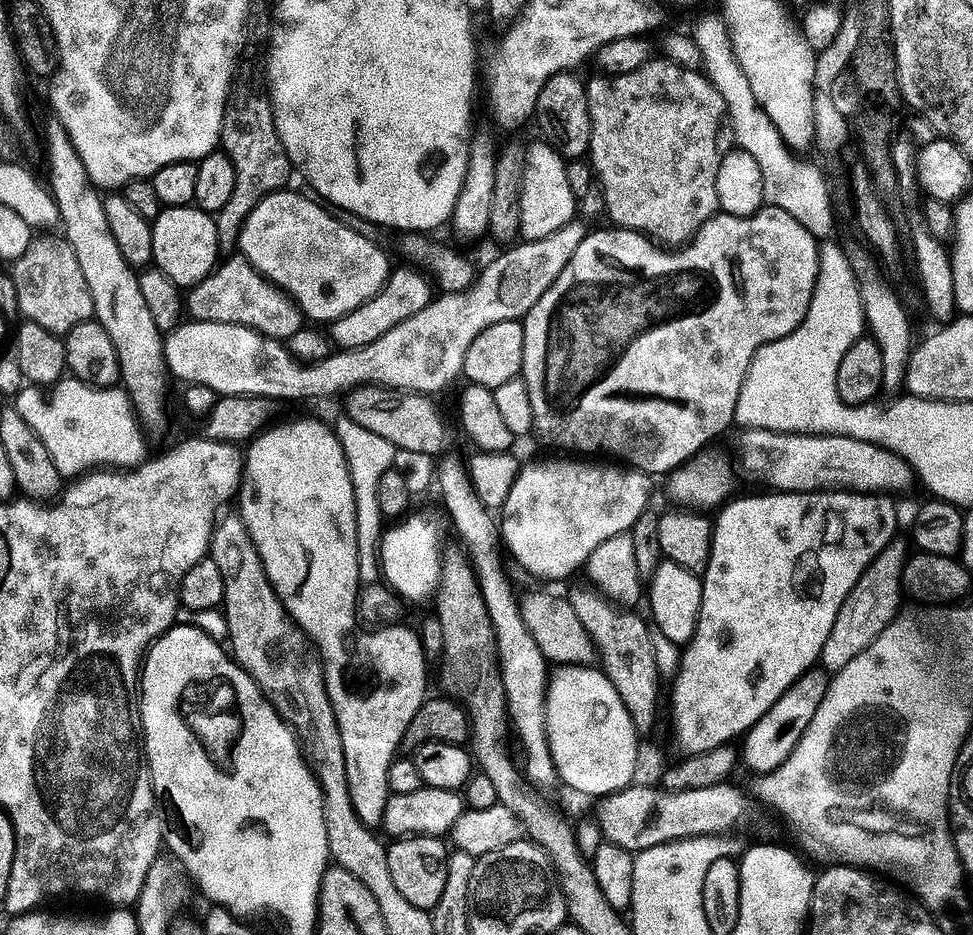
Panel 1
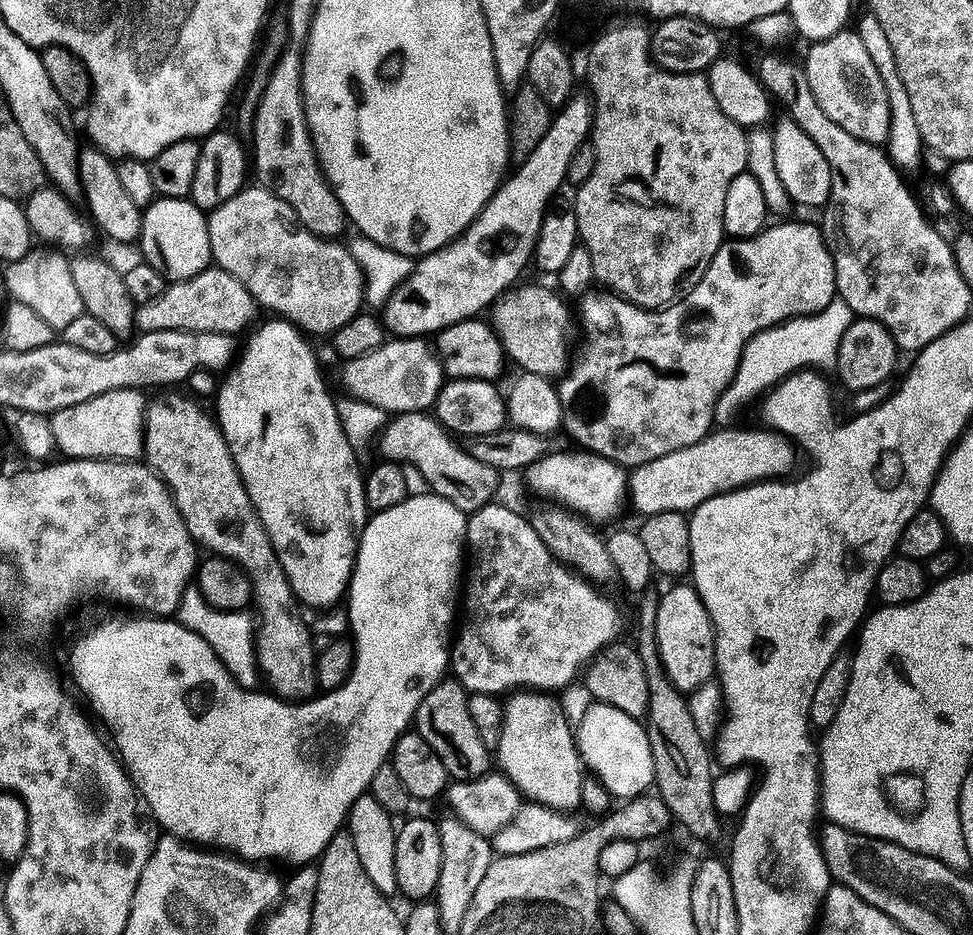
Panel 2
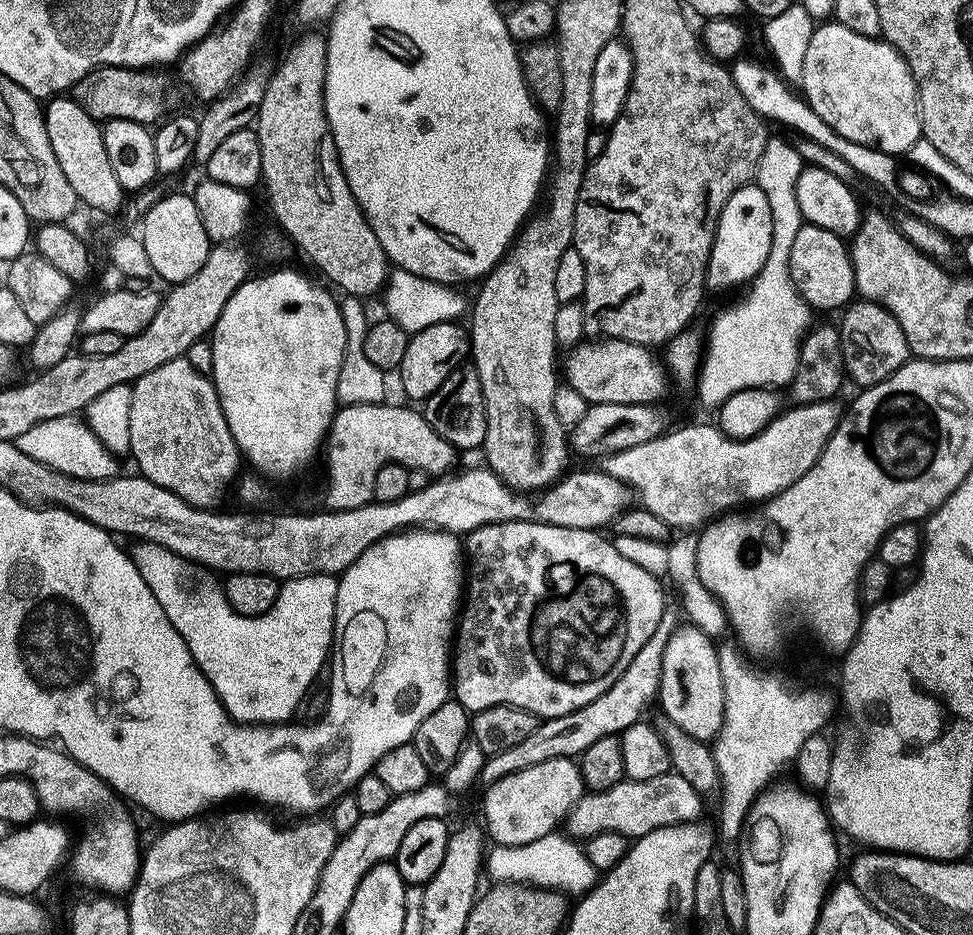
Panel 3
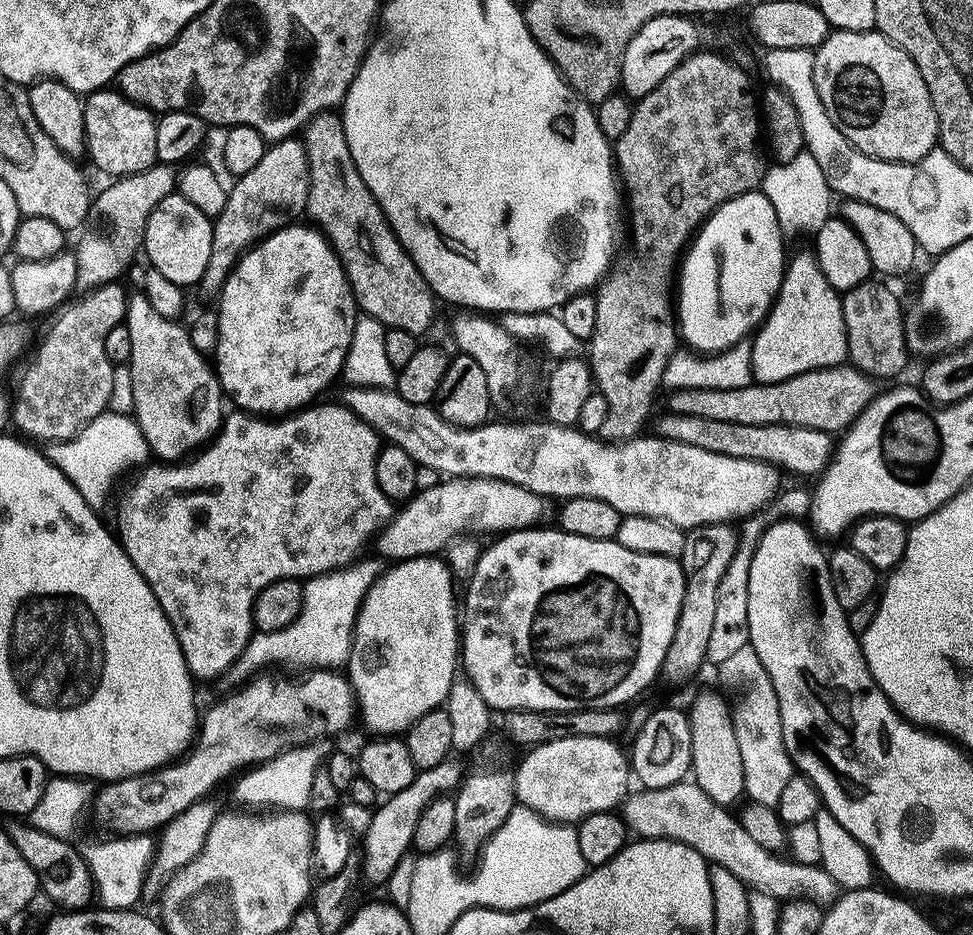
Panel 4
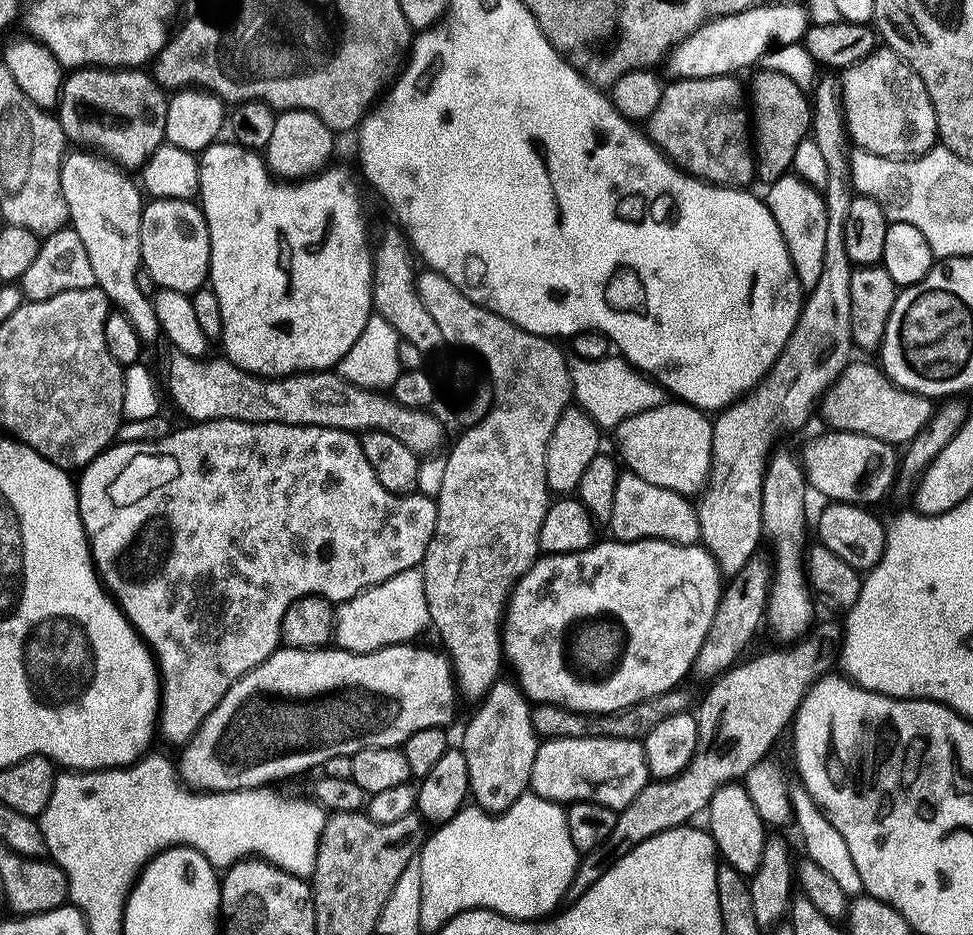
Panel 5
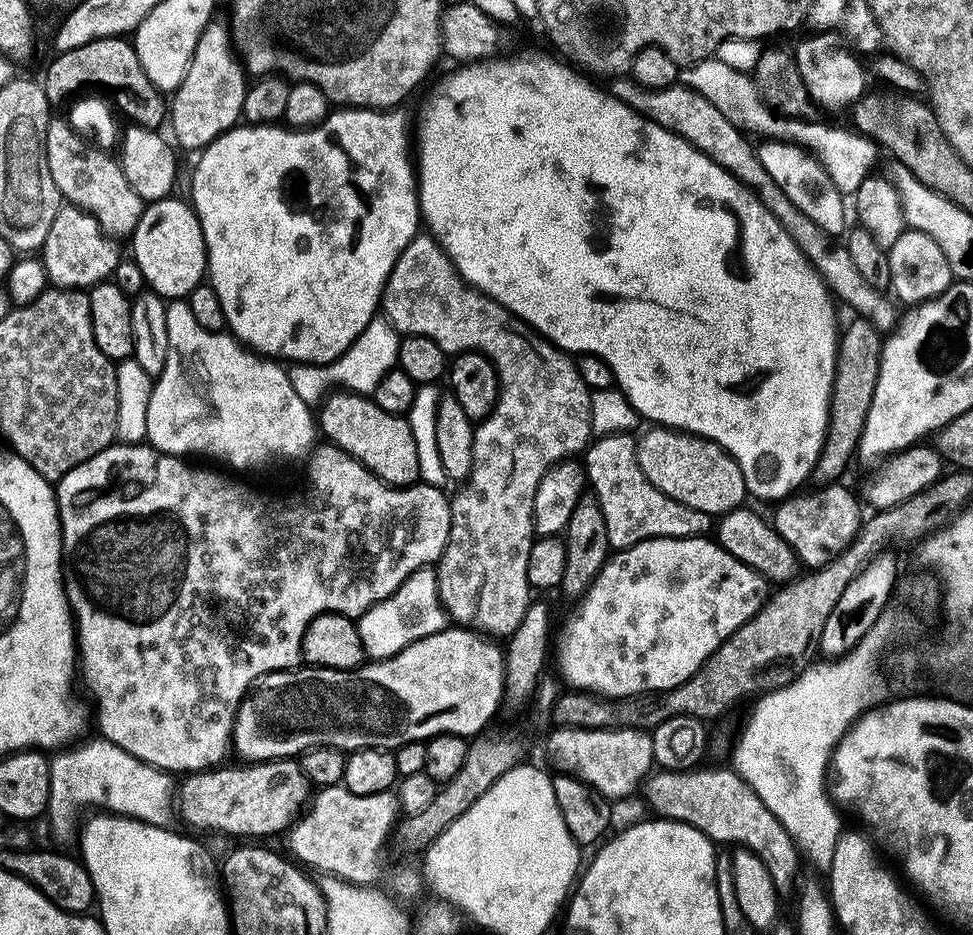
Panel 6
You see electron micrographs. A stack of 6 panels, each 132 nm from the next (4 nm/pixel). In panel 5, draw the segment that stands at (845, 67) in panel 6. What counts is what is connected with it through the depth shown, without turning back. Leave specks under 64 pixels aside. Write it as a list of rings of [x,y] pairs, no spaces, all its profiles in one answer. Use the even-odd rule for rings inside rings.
[[[828,74],[815,85],[816,104],[814,103],[814,139],[818,150],[822,150],[826,158],[828,184],[823,188],[824,201],[828,207],[830,231],[826,233],[826,266],[822,266],[822,278],[818,278],[818,286],[810,290],[810,295],[804,301],[804,312],[792,341],[780,355],[780,361],[772,367],[760,387],[747,398],[735,403],[731,408],[725,408],[715,417],[713,430],[713,458],[711,481],[698,504],[702,534],[700,539],[703,547],[711,552],[725,577],[736,577],[747,563],[761,551],[765,543],[764,519],[762,518],[762,498],[764,497],[764,479],[768,473],[770,453],[773,451],[772,439],[782,428],[791,424],[804,424],[808,415],[824,399],[826,391],[839,379],[853,359],[854,345],[852,343],[852,311],[850,310],[850,282],[854,265],[846,250],[846,218],[850,218],[850,206],[854,199],[852,187],[852,169],[850,167],[850,133],[846,123],[846,113],[842,107],[842,88],[835,75]]]

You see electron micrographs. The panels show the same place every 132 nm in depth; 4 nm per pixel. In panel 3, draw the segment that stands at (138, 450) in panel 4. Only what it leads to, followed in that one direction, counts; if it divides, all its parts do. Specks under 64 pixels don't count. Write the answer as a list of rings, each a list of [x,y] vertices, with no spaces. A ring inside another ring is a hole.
[[[63,416],[40,423],[16,441],[19,450],[58,473],[82,481],[106,481],[119,475],[117,457],[103,445],[88,424],[76,416]]]

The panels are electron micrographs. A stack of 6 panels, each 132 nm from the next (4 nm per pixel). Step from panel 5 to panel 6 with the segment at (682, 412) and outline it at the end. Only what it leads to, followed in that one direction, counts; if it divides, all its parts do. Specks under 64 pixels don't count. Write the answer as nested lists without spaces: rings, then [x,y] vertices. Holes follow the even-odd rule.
[[[652,428],[637,443],[639,466],[651,484],[687,508],[713,518],[722,518],[745,505],[748,487],[745,475],[728,452],[707,440],[667,428]]]

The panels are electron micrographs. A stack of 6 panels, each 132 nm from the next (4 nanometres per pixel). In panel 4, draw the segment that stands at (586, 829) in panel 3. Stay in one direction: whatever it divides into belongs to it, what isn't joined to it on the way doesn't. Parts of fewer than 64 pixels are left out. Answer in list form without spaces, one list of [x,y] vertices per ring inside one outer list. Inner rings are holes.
[[[687,780],[662,790],[645,789],[641,793],[636,795],[633,793],[622,806],[622,815],[629,829],[633,833],[638,832],[641,839],[674,840],[680,844],[687,844],[711,865],[730,871],[753,891],[766,893],[780,902],[798,899],[811,900],[818,906],[829,908],[840,899],[842,895],[841,884],[836,882],[822,866],[785,863],[779,855],[766,851],[764,847],[758,845],[754,838],[751,838],[740,824],[739,819],[734,814],[732,816],[732,812],[727,807],[717,804],[697,783]]]

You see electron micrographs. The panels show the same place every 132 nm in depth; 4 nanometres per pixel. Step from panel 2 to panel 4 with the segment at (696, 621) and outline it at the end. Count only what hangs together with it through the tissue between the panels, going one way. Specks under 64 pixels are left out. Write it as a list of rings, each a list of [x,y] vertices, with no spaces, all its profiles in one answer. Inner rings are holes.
[[[706,692],[700,698],[700,704],[689,711],[691,722],[691,737],[694,738],[694,754],[692,755],[692,776],[712,800],[722,807],[732,808],[740,799],[744,798],[746,791],[746,780],[744,760],[738,744],[736,724],[732,722],[732,716],[725,700],[714,692]]]

